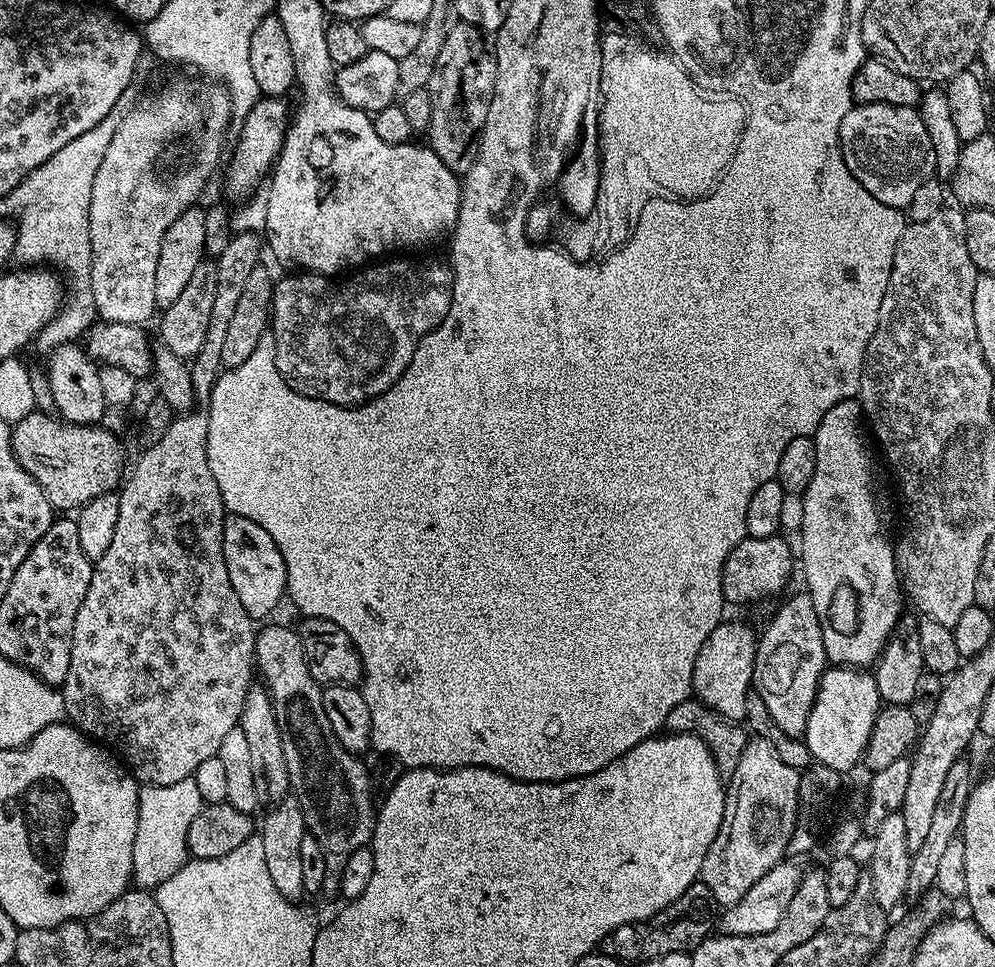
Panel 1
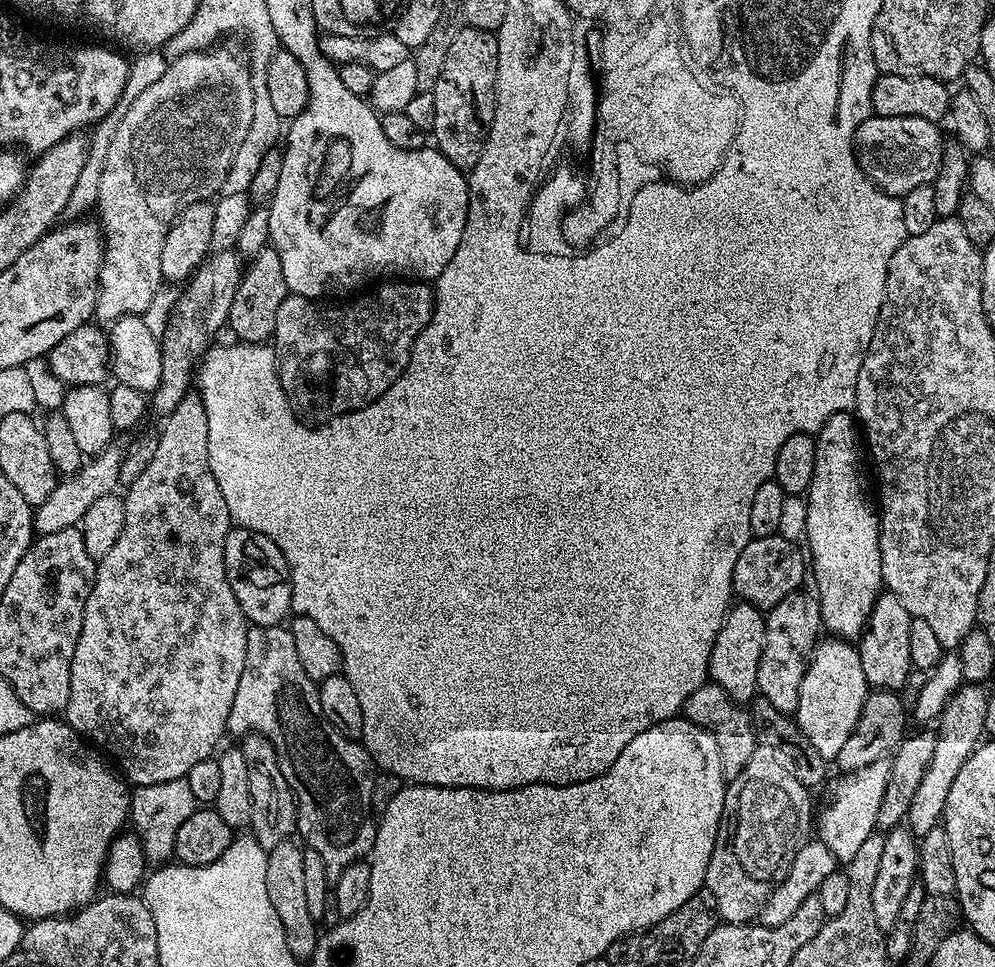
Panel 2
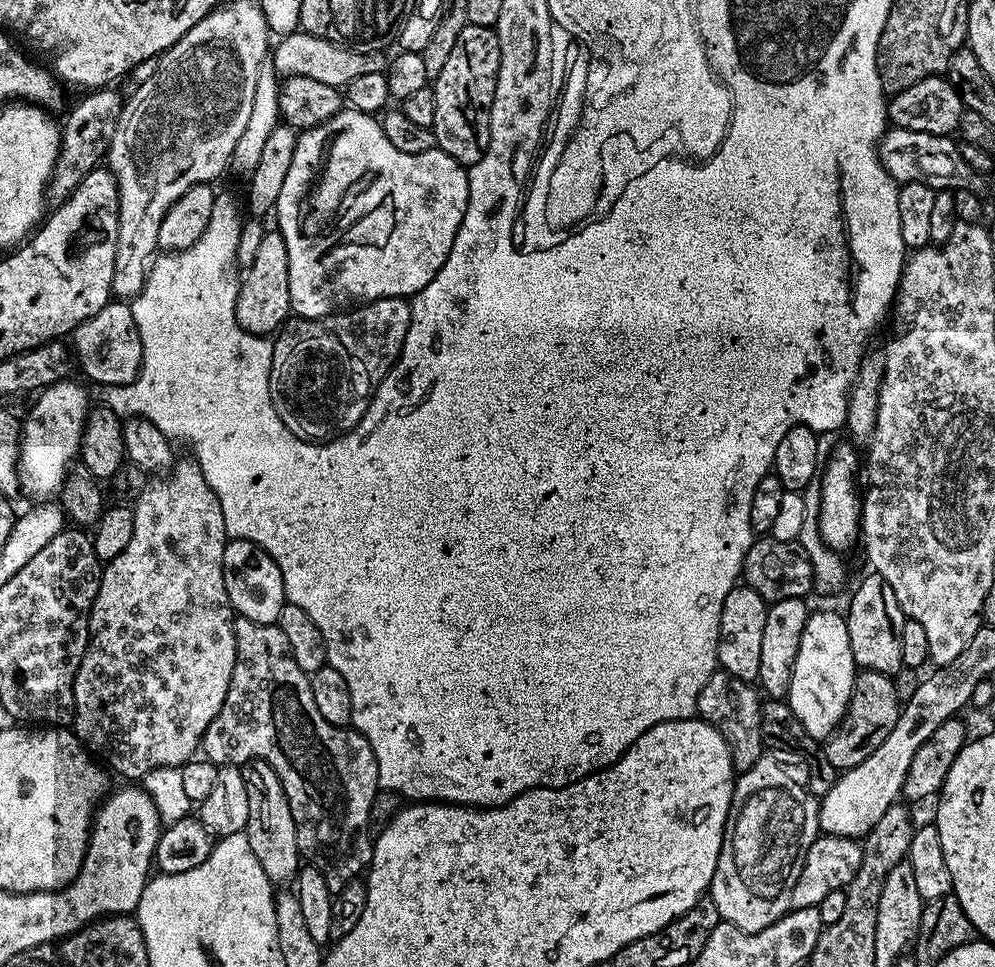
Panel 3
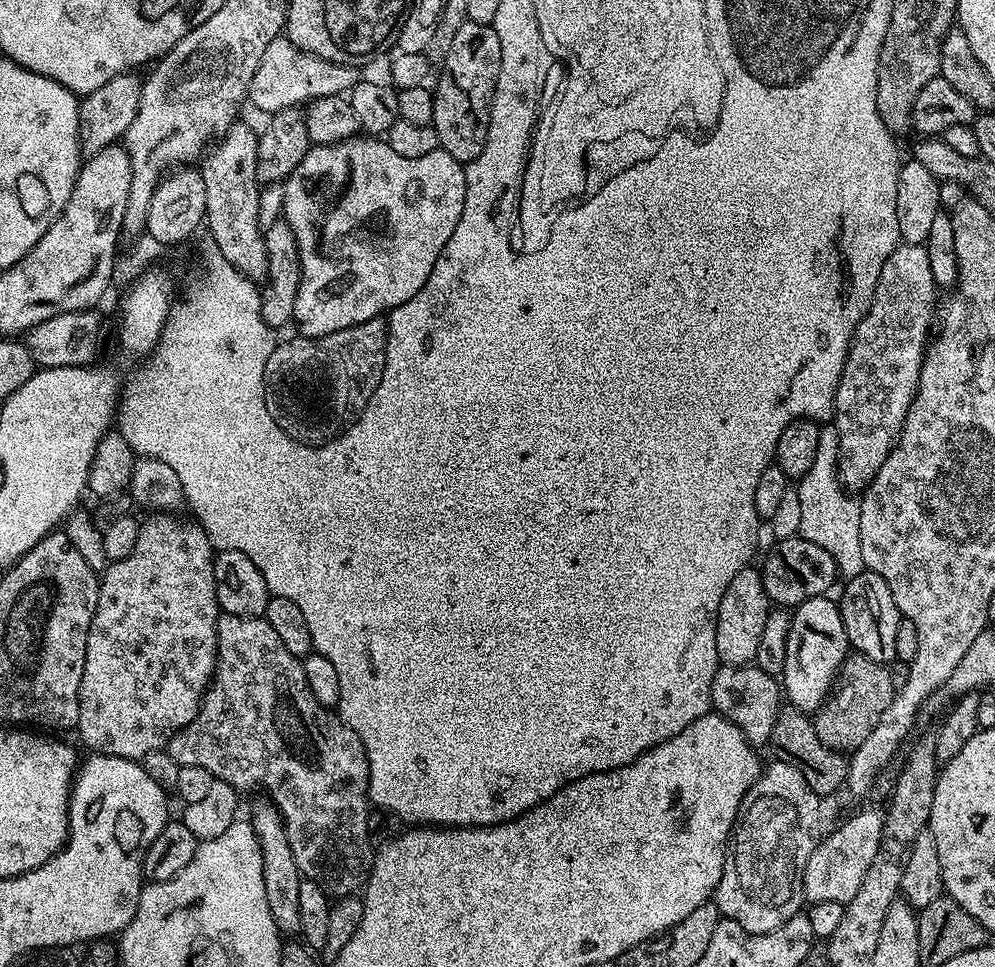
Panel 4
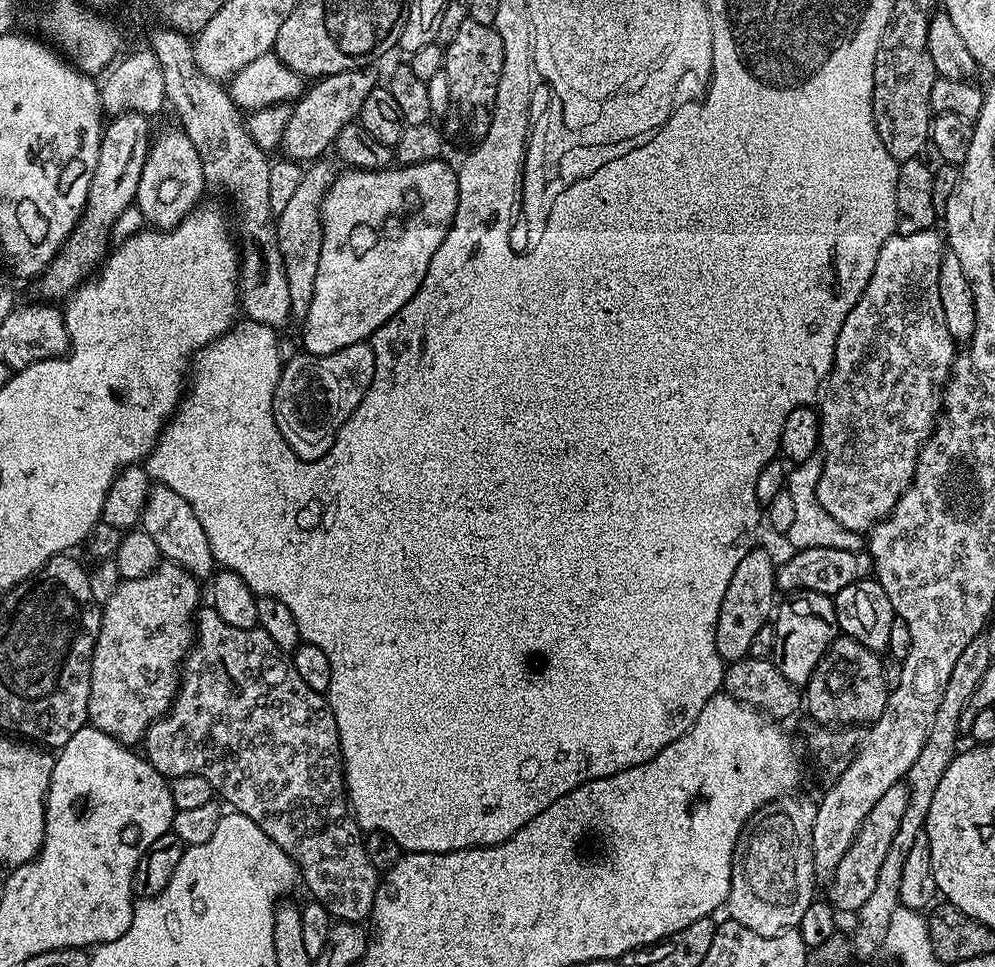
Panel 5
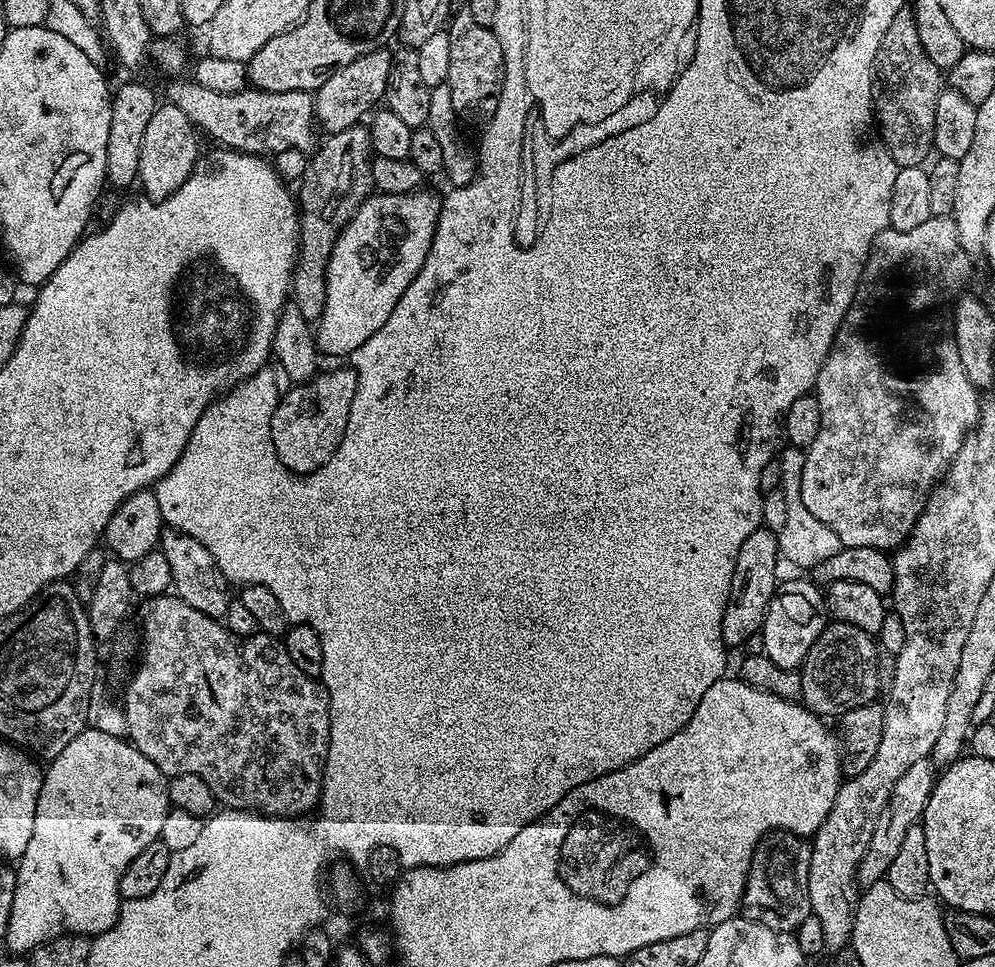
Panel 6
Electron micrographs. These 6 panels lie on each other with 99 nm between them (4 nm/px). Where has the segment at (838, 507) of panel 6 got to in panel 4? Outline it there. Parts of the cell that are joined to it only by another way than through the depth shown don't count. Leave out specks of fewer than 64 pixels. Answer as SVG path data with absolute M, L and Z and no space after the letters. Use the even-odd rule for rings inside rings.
M901 243L900 247L894 249L890 254L890 258L886 260L886 266L882 266L882 274L878 278L878 286L874 290L874 298L870 302L870 306L866 310L862 322L858 322L858 326L854 330L852 341L846 354L844 369L838 382L834 423L838 430L838 474L840 475L840 482L844 485L845 489L853 490L852 488L857 488L857 490L863 490L872 483L872 480L876 477L878 470L882 466L882 462L886 462L888 453L891 452L893 444L896 443L896 437L904 429L904 419L910 410L912 399L916 396L916 387L920 381L920 367L924 365L924 353L926 351L926 345L930 340L928 327L931 324L933 327L934 324L934 308L932 312L932 303L936 300L936 292L938 293L938 286L934 282L934 274L930 274L930 258L928 257L927 247L923 244Z

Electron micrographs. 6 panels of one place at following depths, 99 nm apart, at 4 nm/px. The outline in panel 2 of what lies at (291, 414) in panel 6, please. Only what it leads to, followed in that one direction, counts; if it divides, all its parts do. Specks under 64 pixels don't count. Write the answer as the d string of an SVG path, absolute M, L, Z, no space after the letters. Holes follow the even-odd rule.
M396 278L391 282L377 283L368 291L372 290L365 296L357 295L353 304L317 302L308 300L305 296L290 294L284 299L282 306L278 306L278 322L274 333L276 366L280 373L280 385L288 396L289 405L301 417L331 418L365 408L406 370L414 342L430 322L432 310L436 307L433 289L424 282Z

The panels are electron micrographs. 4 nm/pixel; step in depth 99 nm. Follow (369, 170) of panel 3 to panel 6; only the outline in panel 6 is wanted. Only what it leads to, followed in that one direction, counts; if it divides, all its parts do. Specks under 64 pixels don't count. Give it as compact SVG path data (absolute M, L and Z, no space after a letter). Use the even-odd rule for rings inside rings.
M417 190L406 196L387 196L373 194L364 201L364 205L352 215L352 221L340 232L334 242L334 250L328 259L326 270L326 302L320 319L314 328L316 347L328 356L351 357L353 352L370 338L394 314L398 298L406 294L406 286L414 282L426 254L432 249L432 239L436 233L436 223L440 221L441 197L432 192Z

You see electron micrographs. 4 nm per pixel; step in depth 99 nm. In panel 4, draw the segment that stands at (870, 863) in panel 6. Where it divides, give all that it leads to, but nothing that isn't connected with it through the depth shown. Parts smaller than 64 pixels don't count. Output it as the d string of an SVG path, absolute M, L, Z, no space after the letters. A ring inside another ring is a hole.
M864 808L857 816L850 817L841 828L834 829L825 840L823 837L817 843L802 874L804 899L809 905L818 902L846 905L854 894L858 894L858 886L862 886L862 878L866 878L866 870L870 870L870 862L874 862L874 854L878 854L878 846L882 842L884 815L881 809Z

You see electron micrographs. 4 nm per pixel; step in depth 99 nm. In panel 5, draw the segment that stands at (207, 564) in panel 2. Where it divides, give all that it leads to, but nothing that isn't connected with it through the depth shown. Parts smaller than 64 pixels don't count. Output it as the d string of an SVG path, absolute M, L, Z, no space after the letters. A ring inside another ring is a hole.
M161 562L142 578L121 580L102 606L100 629L90 666L90 702L88 724L102 730L110 738L125 746L136 746L143 741L148 727L165 716L180 689L182 665L194 643L194 621L201 607L200 584L182 566Z

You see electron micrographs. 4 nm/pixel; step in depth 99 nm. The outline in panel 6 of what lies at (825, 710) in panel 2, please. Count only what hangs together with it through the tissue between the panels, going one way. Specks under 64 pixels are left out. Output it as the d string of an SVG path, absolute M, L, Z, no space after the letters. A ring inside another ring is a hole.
M811 579L788 580L777 587L776 593L770 598L770 606L766 610L764 619L764 655L770 658L770 662L778 662L783 668L799 669L804 663L810 646L814 646L817 638L824 633L826 627L826 596L823 591Z

